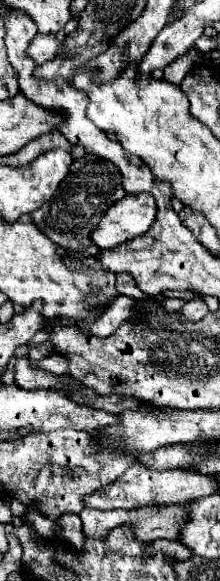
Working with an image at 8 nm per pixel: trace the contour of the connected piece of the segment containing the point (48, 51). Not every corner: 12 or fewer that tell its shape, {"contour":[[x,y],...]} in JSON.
{"contour":[[36,35],[28,55],[42,65],[58,57],[56,35]]}

